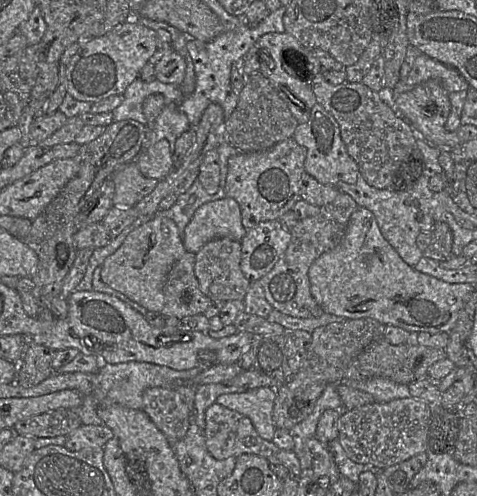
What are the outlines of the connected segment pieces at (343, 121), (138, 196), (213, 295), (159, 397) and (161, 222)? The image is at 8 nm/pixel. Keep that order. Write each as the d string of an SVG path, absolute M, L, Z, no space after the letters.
M318 74L313 76L311 85L317 102L338 123L347 152L357 163L366 182L378 189L390 189L395 174L417 147L417 132L397 116L387 94L376 92L362 82L345 81L333 85Z
M135 161L128 162L115 170L112 180L115 184L112 204L121 208L134 207L153 191L159 181L145 177Z
M221 237L206 242L195 253L194 273L201 291L212 301L243 300L250 281L240 268L241 242Z
M148 388L143 393L142 410L170 442L177 442L187 434L192 411L175 389Z
M156 216L132 230L122 245L105 259L101 280L148 311L160 313L165 304L163 286L169 270L185 252L176 223L170 218Z

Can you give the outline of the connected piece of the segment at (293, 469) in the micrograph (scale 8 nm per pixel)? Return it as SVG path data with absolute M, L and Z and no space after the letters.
M218 404L210 405L205 412L206 426L204 435L209 453L217 460L229 457L239 457L243 454L253 454L266 458L270 464L279 463L284 465L294 478L299 478L302 469L296 453L292 450L284 450L275 445L272 441L263 439L255 430L251 420L234 410Z

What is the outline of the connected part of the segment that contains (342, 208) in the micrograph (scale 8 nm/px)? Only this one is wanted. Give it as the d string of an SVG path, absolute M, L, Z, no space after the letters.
M340 192L332 202L320 206L316 215L298 220L290 229L291 240L286 250L273 268L258 280L274 309L296 318L315 318L324 313L312 296L309 269L320 255L339 244L356 207L357 203L349 194Z

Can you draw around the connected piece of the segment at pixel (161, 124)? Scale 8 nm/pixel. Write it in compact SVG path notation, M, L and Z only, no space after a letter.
M175 104L165 106L153 125L146 125L144 147L150 146L162 139L169 142L171 154L175 150L176 139L190 129L188 117Z

